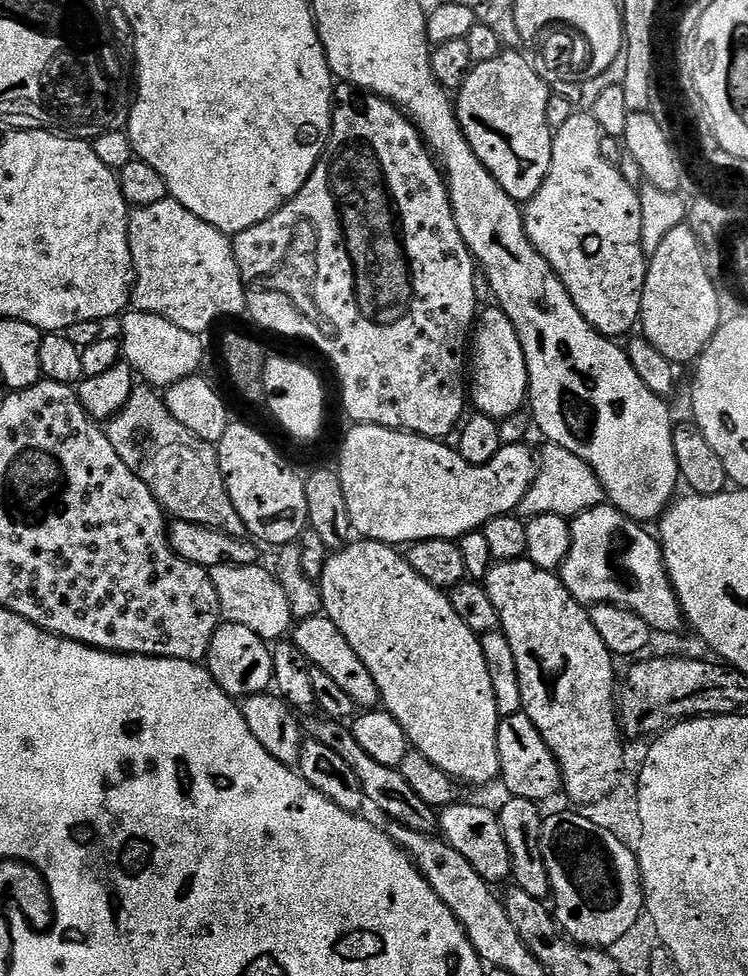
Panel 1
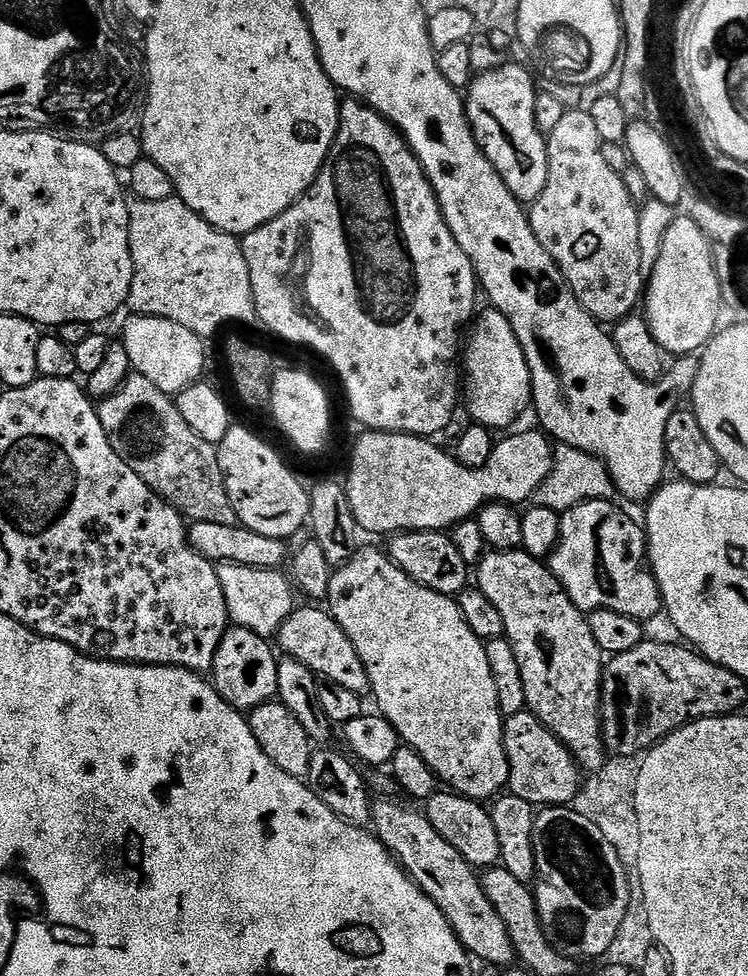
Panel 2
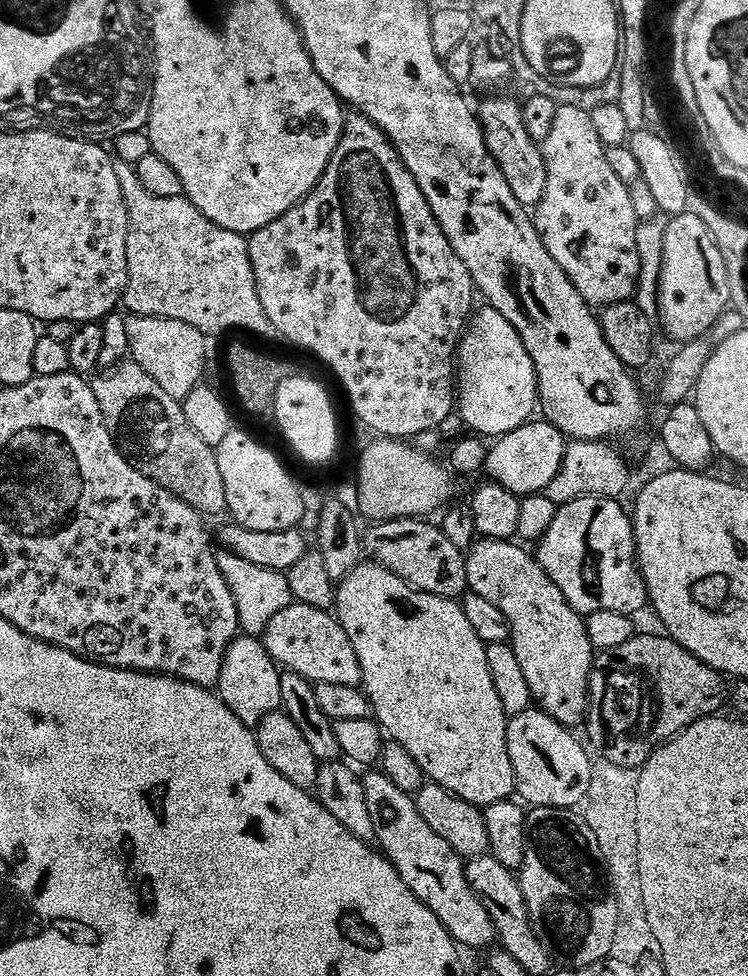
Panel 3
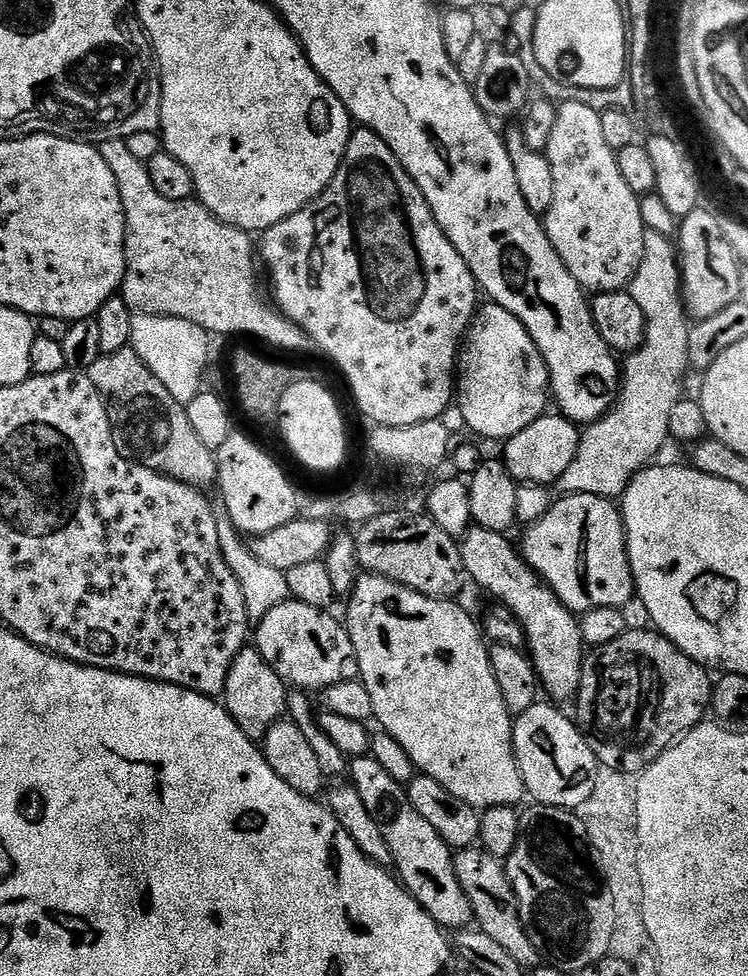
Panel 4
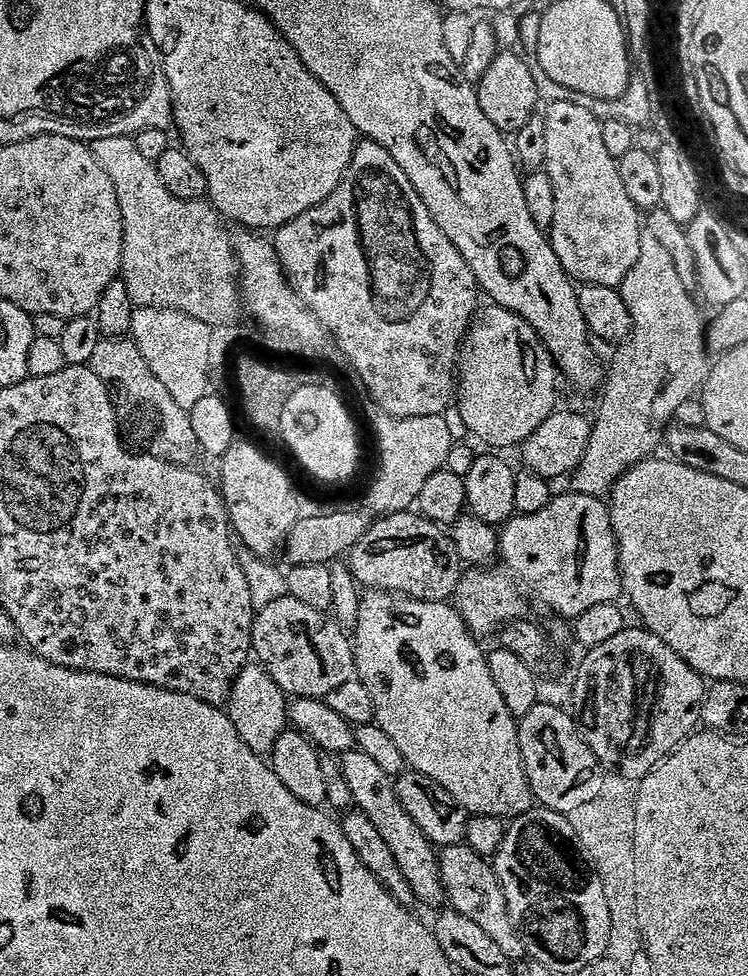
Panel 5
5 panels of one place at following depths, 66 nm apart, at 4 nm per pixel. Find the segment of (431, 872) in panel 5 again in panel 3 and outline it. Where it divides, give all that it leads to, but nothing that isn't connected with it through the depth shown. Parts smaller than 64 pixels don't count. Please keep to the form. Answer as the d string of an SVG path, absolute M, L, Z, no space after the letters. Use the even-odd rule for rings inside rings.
M368 770L363 773L362 779L366 790L366 806L374 821L376 844L395 866L402 882L406 882L408 889L432 911L434 918L446 926L461 949L491 949L497 943L494 922L470 886L464 857L459 856L454 846L450 846L446 838L440 837L423 820L422 814L418 814L416 809L415 799L398 790L398 786L390 782L385 772Z

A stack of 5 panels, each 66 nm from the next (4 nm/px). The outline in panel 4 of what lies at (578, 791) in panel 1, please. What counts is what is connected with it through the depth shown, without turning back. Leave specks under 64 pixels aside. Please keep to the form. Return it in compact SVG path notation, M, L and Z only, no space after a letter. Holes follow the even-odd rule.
M472 526L459 541L462 562L467 579L484 592L497 596L499 603L509 608L524 627L530 659L540 679L540 687L549 692L551 699L571 701L580 691L582 666L586 645L577 613L567 608L541 580L538 573L522 559L521 553L512 549L509 537L503 532Z

